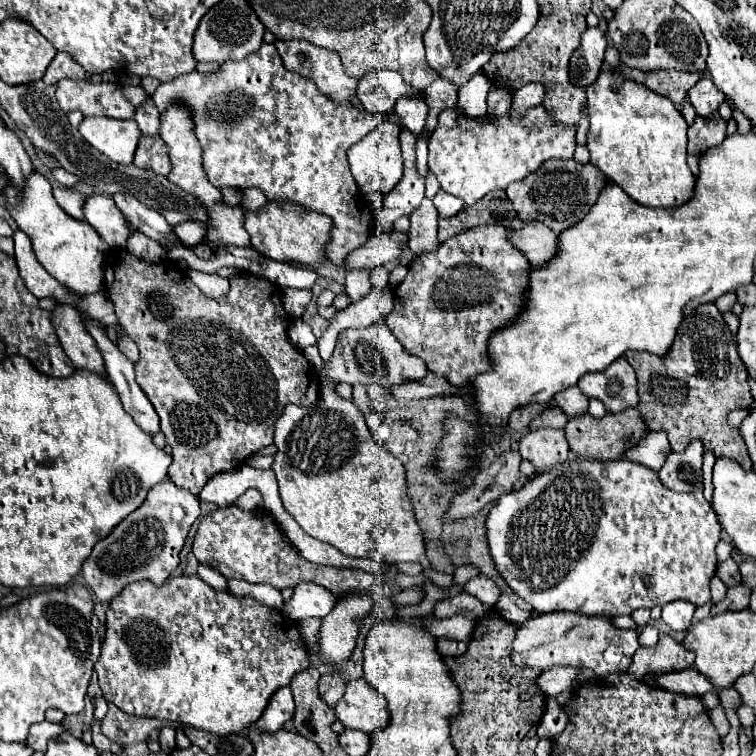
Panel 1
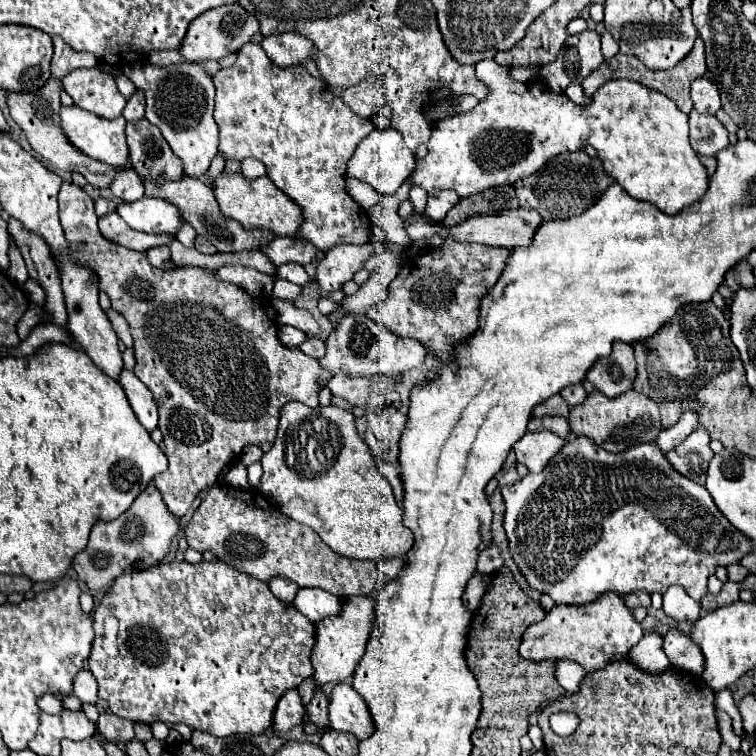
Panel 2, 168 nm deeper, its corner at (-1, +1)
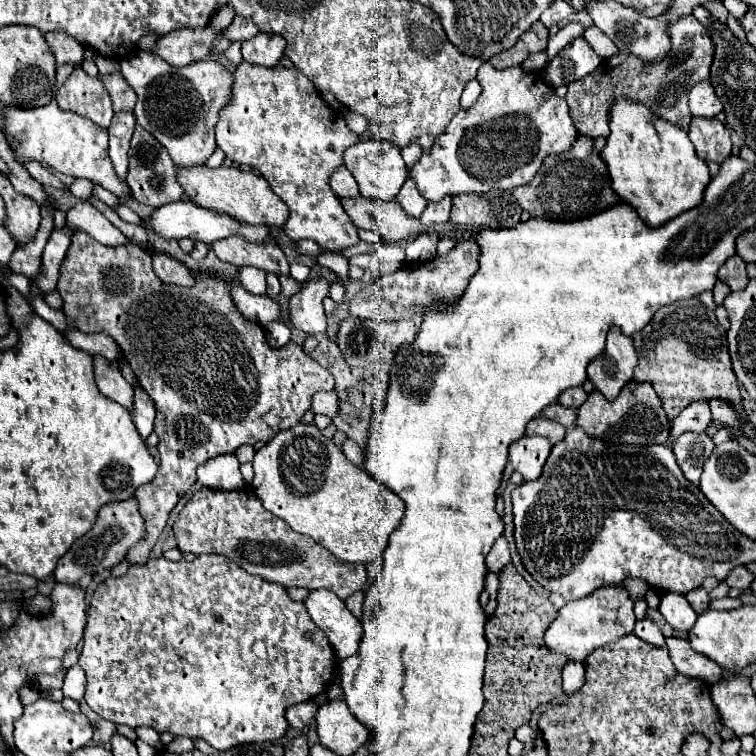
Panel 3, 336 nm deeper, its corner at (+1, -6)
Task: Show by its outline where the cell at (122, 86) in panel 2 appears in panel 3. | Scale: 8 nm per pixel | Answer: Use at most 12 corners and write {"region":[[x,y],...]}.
{"region":[[96,55],[100,73],[116,73],[120,65],[114,59]]}

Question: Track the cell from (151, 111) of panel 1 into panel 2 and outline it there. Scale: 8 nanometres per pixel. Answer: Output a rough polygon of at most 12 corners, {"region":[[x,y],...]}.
{"region":[[136,90],[122,116],[142,120],[146,112],[144,90]]}

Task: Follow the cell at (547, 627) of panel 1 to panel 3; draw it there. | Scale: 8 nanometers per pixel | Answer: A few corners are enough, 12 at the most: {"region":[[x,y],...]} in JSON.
{"region":[[622,585],[568,601],[550,623],[550,651],[584,661],[632,633]]}

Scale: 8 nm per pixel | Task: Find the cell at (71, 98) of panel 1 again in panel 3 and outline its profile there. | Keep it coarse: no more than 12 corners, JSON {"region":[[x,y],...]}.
{"region":[[82,67],[58,87],[62,111],[108,127],[108,91]]}

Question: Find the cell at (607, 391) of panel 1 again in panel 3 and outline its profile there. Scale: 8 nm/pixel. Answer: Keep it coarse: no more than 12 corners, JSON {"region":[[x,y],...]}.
{"region":[[610,327],[604,355],[588,379],[608,399],[632,379],[638,355],[620,327]]}

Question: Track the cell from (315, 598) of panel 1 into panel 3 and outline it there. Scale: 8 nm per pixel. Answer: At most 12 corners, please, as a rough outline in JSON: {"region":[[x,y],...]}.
{"region":[[328,589],[304,601],[340,659],[358,651],[362,625]]}

